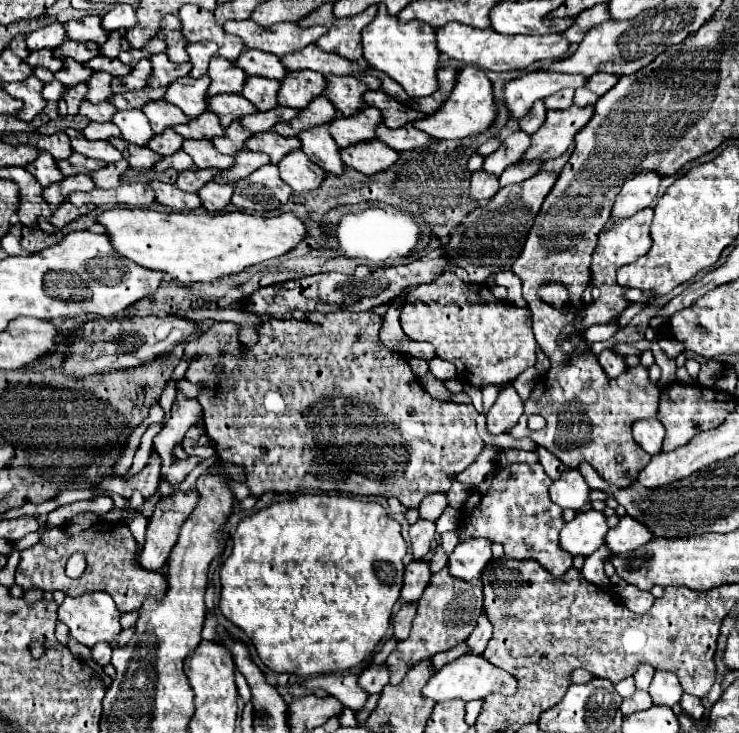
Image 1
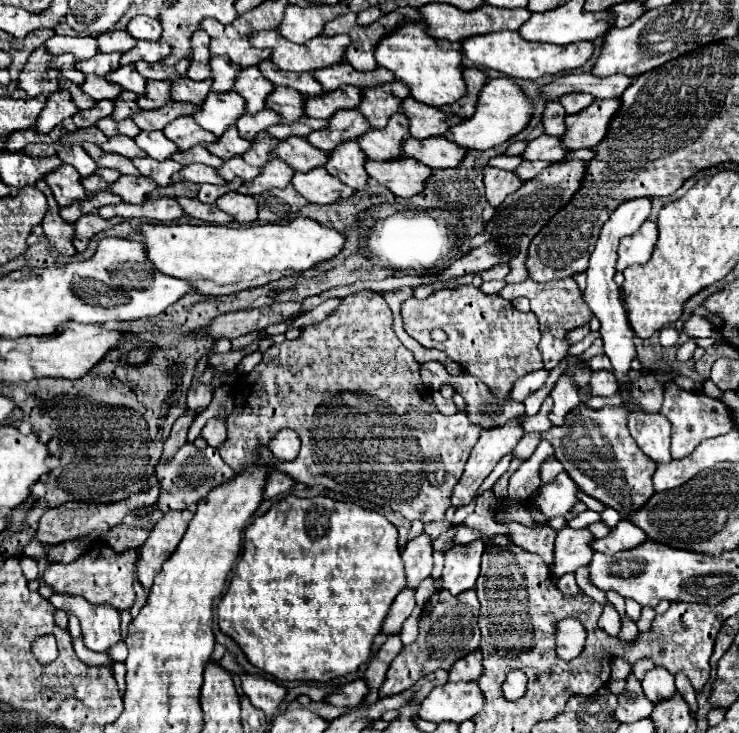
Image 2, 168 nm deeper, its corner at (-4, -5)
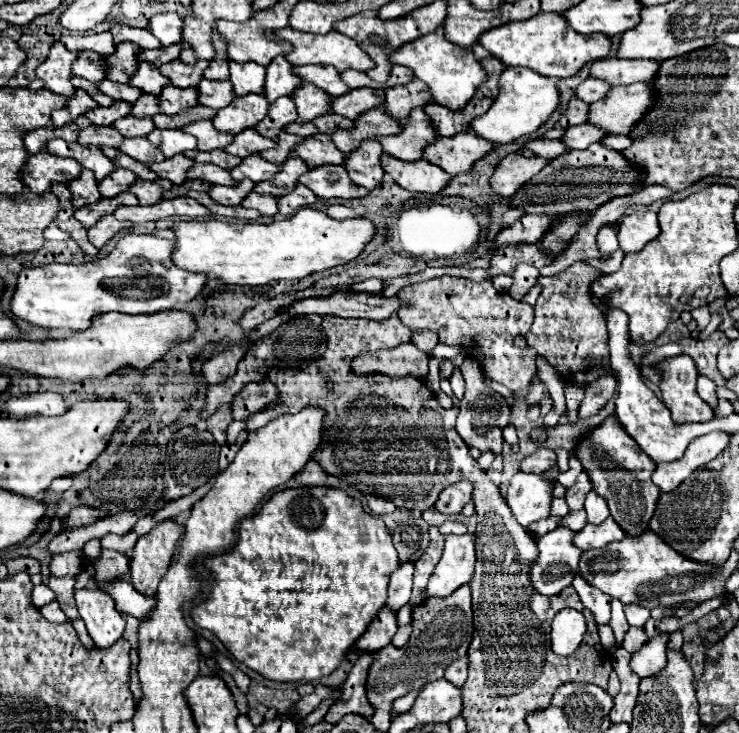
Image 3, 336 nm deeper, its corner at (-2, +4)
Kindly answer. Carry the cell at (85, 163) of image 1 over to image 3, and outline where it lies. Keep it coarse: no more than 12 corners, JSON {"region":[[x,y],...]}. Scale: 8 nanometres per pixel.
{"region":[[118,169],[100,181],[104,197],[128,191],[138,177],[128,169]]}

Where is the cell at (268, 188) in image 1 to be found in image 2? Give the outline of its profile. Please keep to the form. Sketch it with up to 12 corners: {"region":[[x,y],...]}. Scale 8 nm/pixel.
{"region":[[292,184],[256,194],[258,220],[288,224],[308,204]]}

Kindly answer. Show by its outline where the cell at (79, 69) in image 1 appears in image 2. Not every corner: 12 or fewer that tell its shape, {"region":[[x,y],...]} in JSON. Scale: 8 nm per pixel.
{"region":[[86,76],[80,88],[94,100],[118,96],[122,86]]}

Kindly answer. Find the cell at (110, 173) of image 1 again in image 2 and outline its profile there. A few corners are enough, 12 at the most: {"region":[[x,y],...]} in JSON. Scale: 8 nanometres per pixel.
{"region":[[120,176],[110,190],[124,202],[140,204],[154,182],[144,176]]}

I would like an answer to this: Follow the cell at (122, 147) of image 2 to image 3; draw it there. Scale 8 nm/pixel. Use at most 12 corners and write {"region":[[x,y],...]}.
{"region":[[124,139],[120,151],[152,165],[166,157],[148,139]]}

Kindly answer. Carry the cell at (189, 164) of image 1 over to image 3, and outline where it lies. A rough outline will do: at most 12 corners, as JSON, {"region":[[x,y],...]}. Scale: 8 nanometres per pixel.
{"region":[[196,163],[188,179],[214,185],[238,185],[228,171],[212,163]]}

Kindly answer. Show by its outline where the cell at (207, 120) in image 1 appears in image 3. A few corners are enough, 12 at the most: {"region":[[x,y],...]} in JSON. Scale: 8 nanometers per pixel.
{"region":[[242,131],[224,151],[244,159],[276,147],[258,131]]}

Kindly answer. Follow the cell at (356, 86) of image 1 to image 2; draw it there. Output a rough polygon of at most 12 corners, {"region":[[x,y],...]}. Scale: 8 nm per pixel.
{"region":[[400,80],[362,88],[358,112],[372,128],[388,116],[410,88]]}

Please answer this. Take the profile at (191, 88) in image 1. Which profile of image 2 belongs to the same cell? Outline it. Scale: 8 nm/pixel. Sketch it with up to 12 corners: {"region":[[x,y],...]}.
{"region":[[208,92],[192,114],[216,136],[244,114],[236,92]]}

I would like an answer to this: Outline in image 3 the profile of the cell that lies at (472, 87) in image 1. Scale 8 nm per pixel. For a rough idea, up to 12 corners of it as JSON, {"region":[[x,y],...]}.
{"region":[[506,67],[500,95],[470,131],[496,145],[558,111],[556,79]]}

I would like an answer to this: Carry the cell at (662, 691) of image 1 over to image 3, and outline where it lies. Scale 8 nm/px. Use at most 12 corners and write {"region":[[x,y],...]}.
{"region":[[668,633],[648,639],[632,653],[638,677],[656,675],[666,663]]}

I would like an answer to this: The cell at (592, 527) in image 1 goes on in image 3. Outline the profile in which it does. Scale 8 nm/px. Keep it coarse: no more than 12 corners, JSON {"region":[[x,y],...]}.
{"region":[[566,527],[536,539],[532,587],[558,595],[576,575],[580,549]]}

